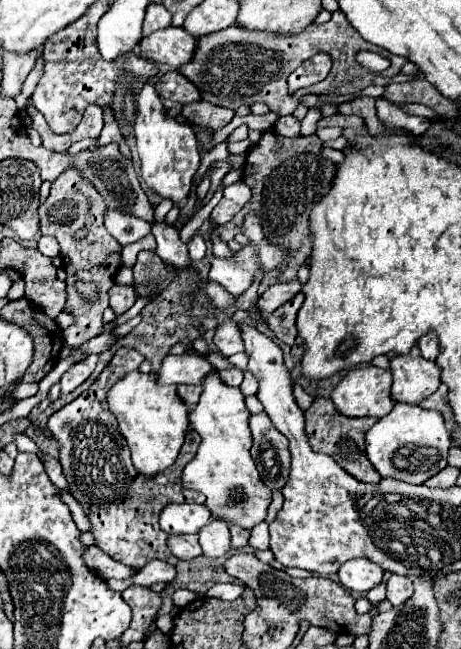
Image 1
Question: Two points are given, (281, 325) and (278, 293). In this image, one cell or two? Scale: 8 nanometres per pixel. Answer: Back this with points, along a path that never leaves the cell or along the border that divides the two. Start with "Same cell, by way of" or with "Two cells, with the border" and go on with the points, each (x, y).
Two cells, with the border (266, 318), (275, 312), (279, 306), (284, 306), (285, 302), (292, 300), (302, 291)

